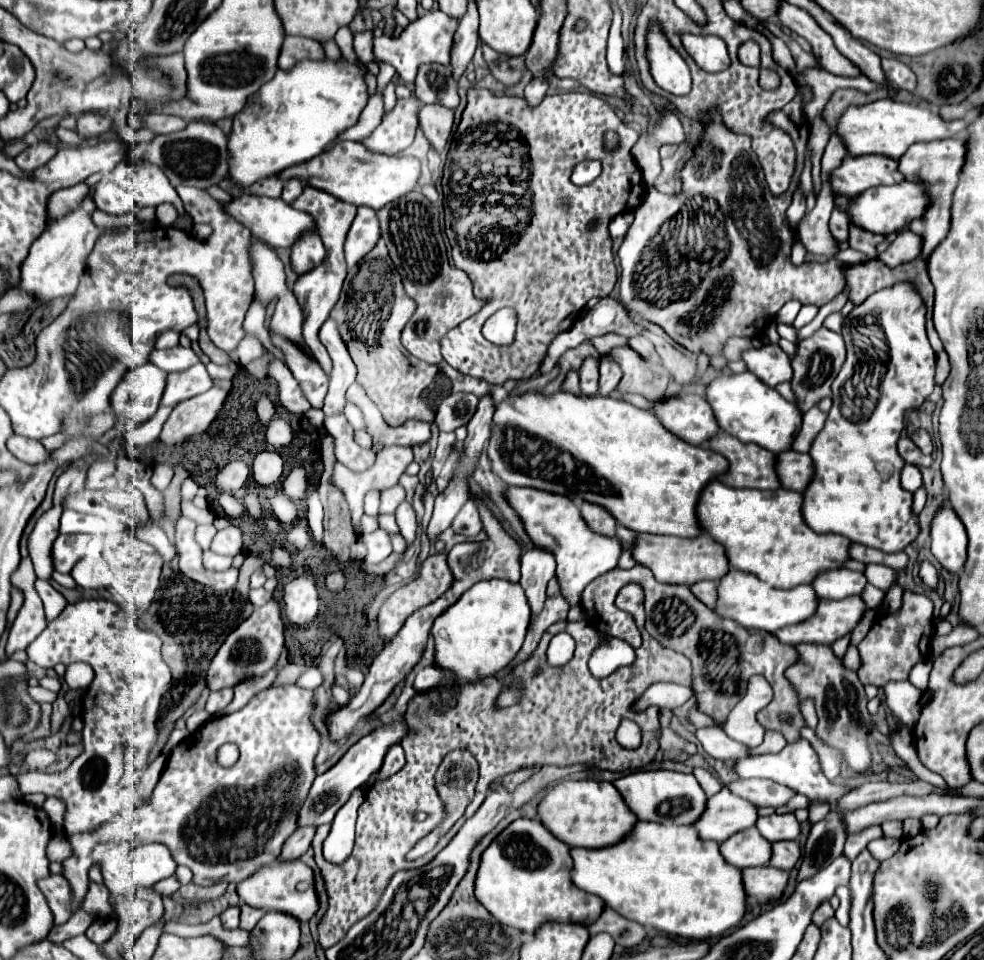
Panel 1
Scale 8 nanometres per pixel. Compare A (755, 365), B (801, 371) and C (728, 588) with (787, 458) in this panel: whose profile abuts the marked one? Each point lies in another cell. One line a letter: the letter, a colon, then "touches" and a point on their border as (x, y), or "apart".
A: apart
B: apart
C: apart

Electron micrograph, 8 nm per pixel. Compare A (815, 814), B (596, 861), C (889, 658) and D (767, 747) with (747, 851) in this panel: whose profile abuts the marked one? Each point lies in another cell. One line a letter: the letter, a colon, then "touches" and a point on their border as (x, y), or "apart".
A: apart
B: touches (725, 859)
C: apart
D: apart

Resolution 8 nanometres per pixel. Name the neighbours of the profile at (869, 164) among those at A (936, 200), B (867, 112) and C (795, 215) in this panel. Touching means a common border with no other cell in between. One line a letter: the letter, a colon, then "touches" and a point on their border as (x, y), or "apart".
A: touches (899, 172)
B: touches (872, 153)
C: apart

